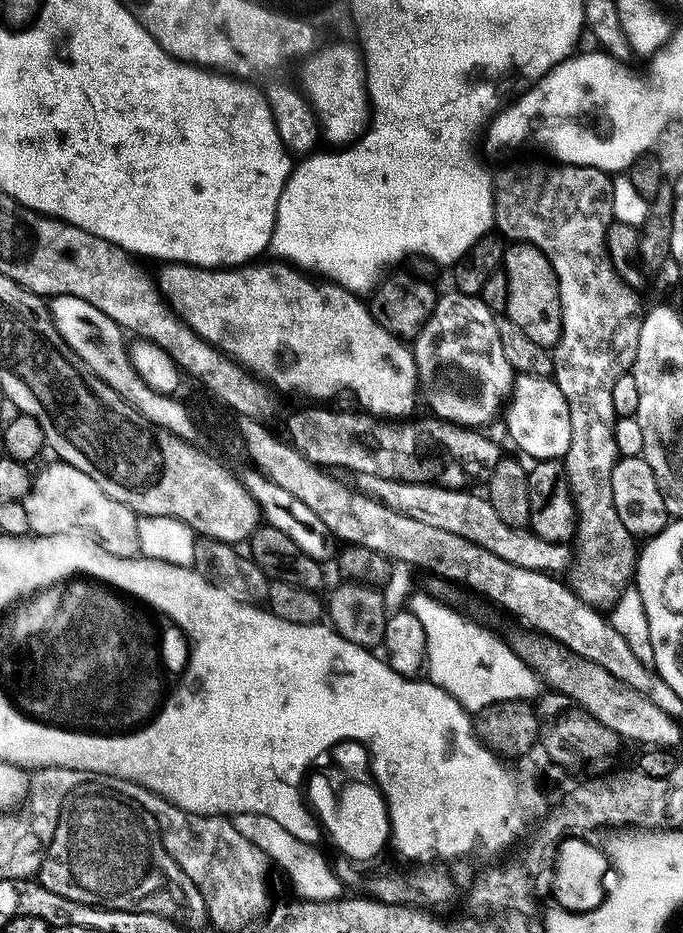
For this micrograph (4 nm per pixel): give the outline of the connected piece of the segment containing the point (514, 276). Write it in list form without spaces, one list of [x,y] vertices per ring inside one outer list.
[[[509,243],[504,249],[502,270],[508,279],[508,320],[519,326],[531,340],[538,342],[538,346],[549,350],[555,348],[564,333],[564,323],[560,317],[558,278],[546,254],[532,244]]]

